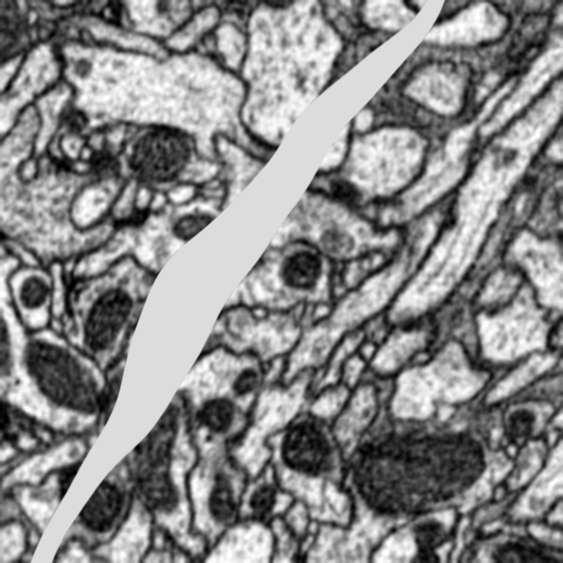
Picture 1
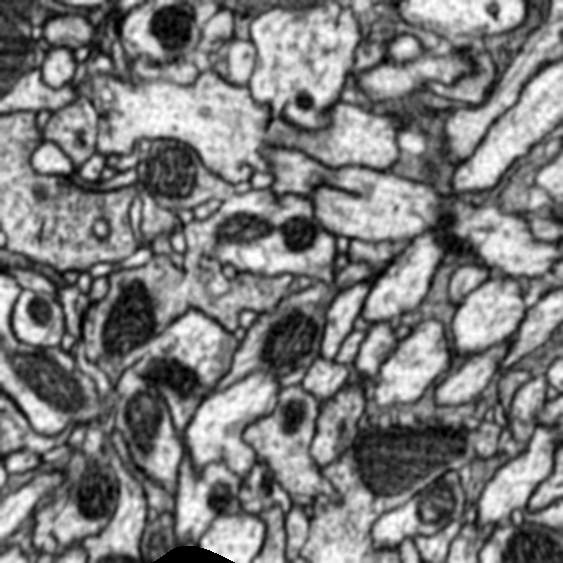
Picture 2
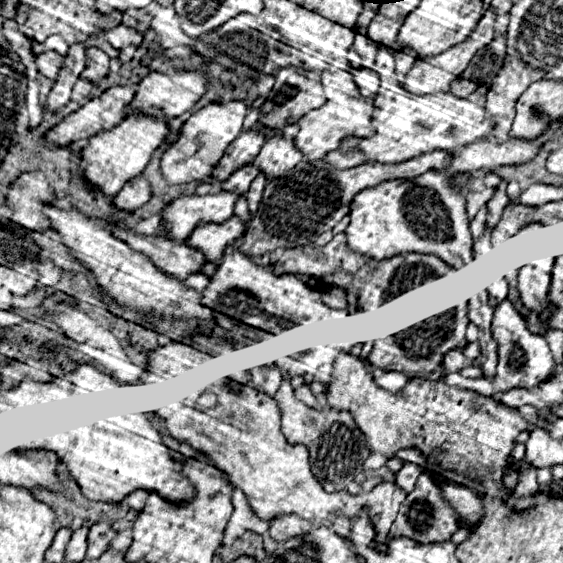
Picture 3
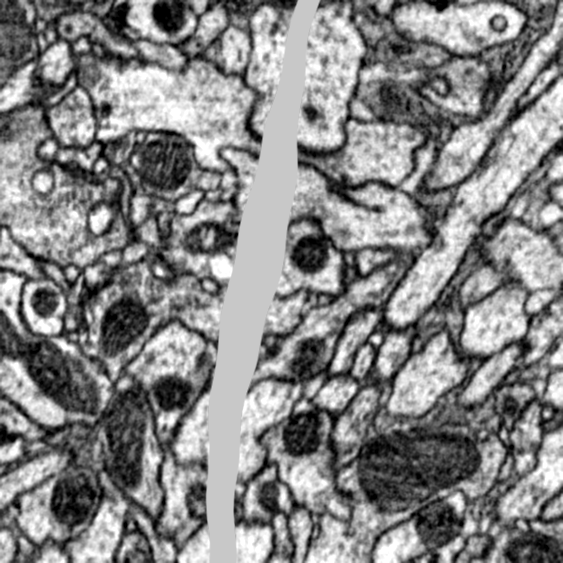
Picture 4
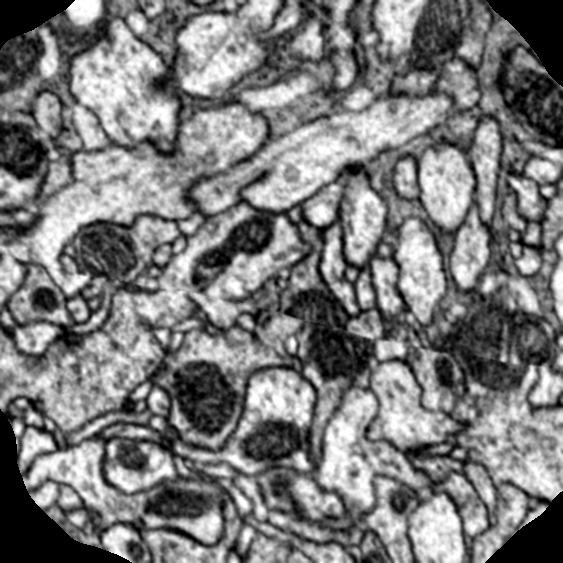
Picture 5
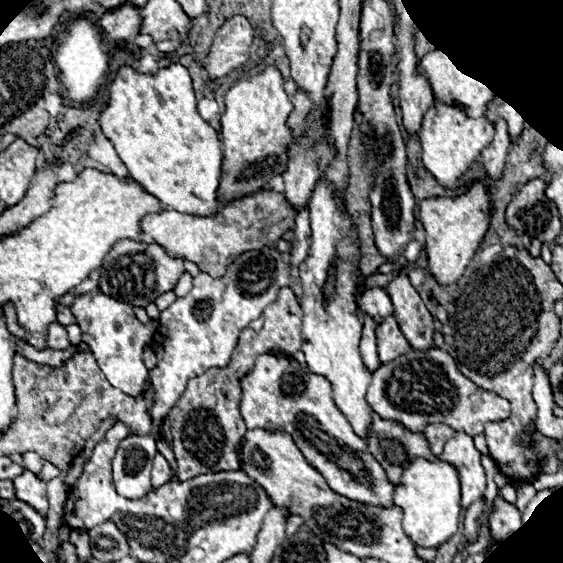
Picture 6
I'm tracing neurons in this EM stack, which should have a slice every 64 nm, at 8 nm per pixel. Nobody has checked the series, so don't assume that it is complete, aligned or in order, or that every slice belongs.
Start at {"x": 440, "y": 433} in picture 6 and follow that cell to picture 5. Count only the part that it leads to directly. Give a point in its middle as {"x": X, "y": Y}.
{"x": 476, "y": 472}

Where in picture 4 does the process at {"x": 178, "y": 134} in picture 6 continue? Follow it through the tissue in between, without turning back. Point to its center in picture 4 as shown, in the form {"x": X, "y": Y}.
{"x": 316, "y": 54}

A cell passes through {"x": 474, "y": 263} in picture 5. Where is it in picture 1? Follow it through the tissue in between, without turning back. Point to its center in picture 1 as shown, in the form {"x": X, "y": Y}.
{"x": 536, "y": 367}

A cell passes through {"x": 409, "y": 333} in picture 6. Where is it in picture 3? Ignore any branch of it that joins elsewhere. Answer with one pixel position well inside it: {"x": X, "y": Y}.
{"x": 295, "y": 91}

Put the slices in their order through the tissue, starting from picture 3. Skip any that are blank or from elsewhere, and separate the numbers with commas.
3, 5, 2, 4, 1, 6

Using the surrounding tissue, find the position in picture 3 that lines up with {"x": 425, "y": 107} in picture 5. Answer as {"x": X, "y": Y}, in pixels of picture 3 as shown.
{"x": 54, "y": 216}

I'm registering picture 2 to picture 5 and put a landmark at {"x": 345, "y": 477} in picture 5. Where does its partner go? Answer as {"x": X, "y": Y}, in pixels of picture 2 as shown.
{"x": 196, "y": 446}

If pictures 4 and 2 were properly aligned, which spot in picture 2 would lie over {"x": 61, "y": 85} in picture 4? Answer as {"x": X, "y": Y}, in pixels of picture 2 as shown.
{"x": 59, "y": 97}

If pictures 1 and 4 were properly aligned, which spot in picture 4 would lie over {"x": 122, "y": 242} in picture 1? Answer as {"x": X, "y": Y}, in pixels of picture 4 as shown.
{"x": 133, "y": 255}

